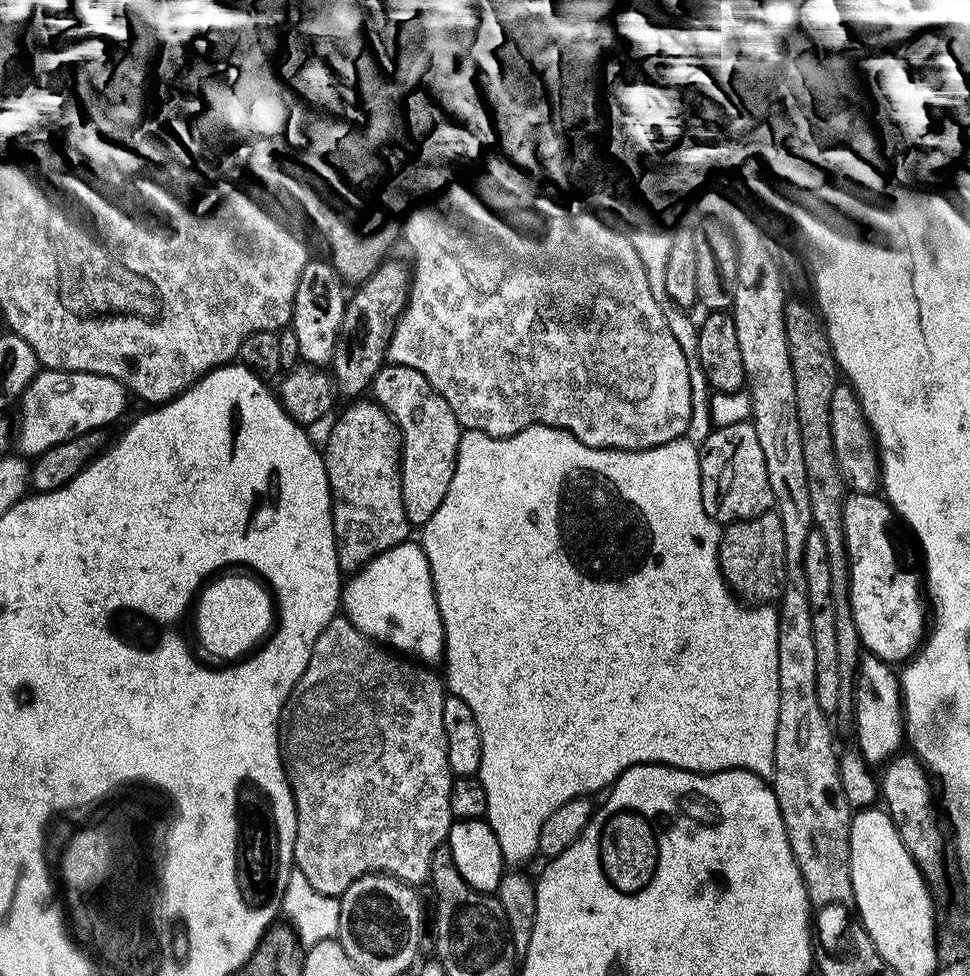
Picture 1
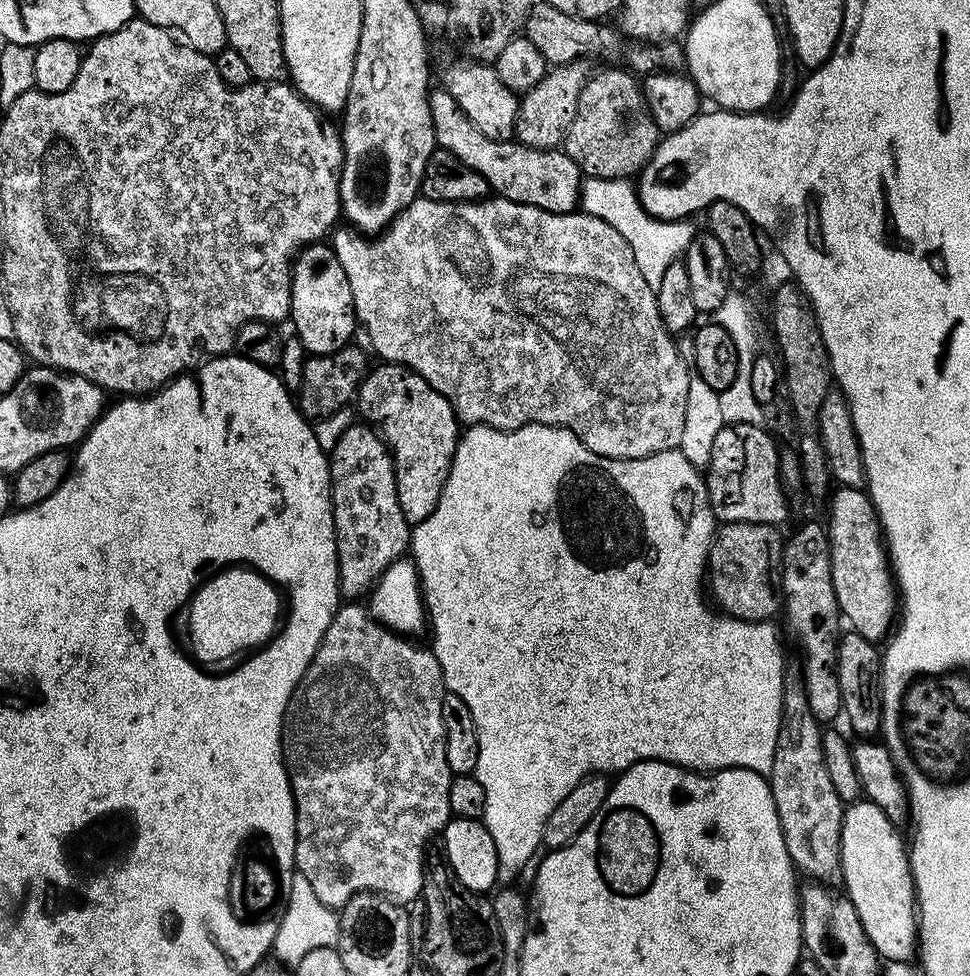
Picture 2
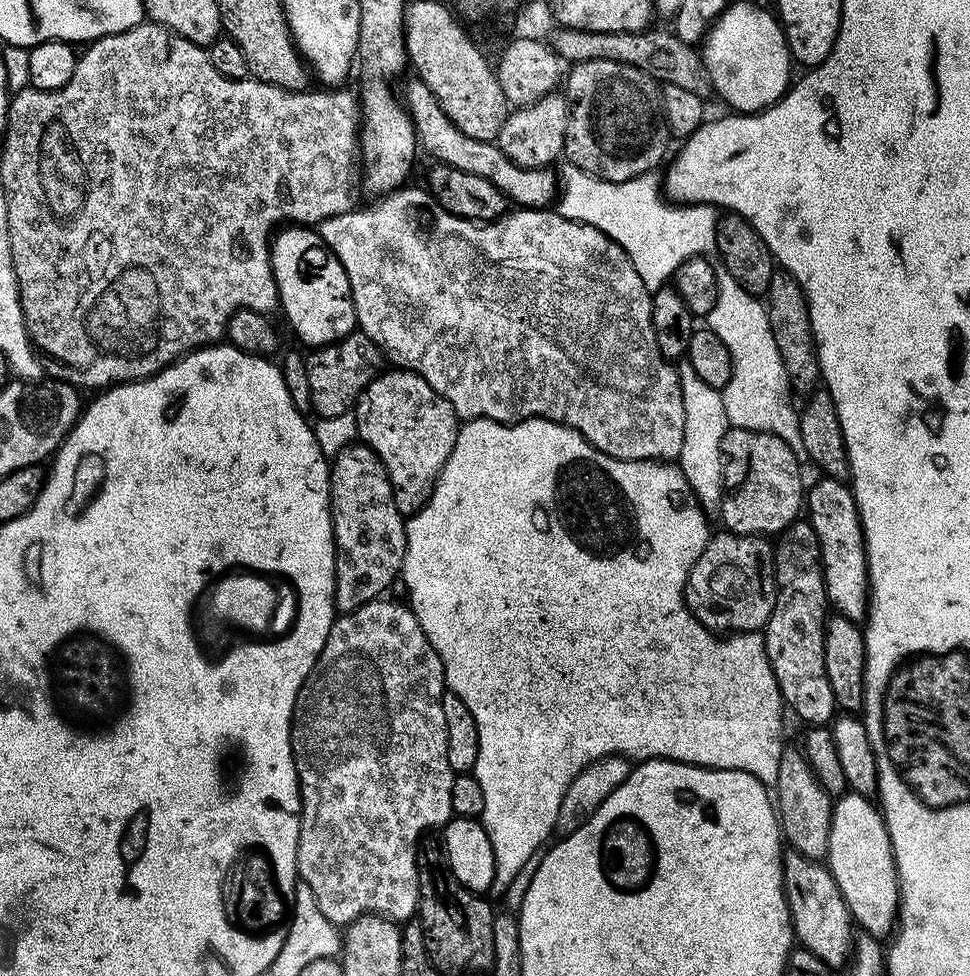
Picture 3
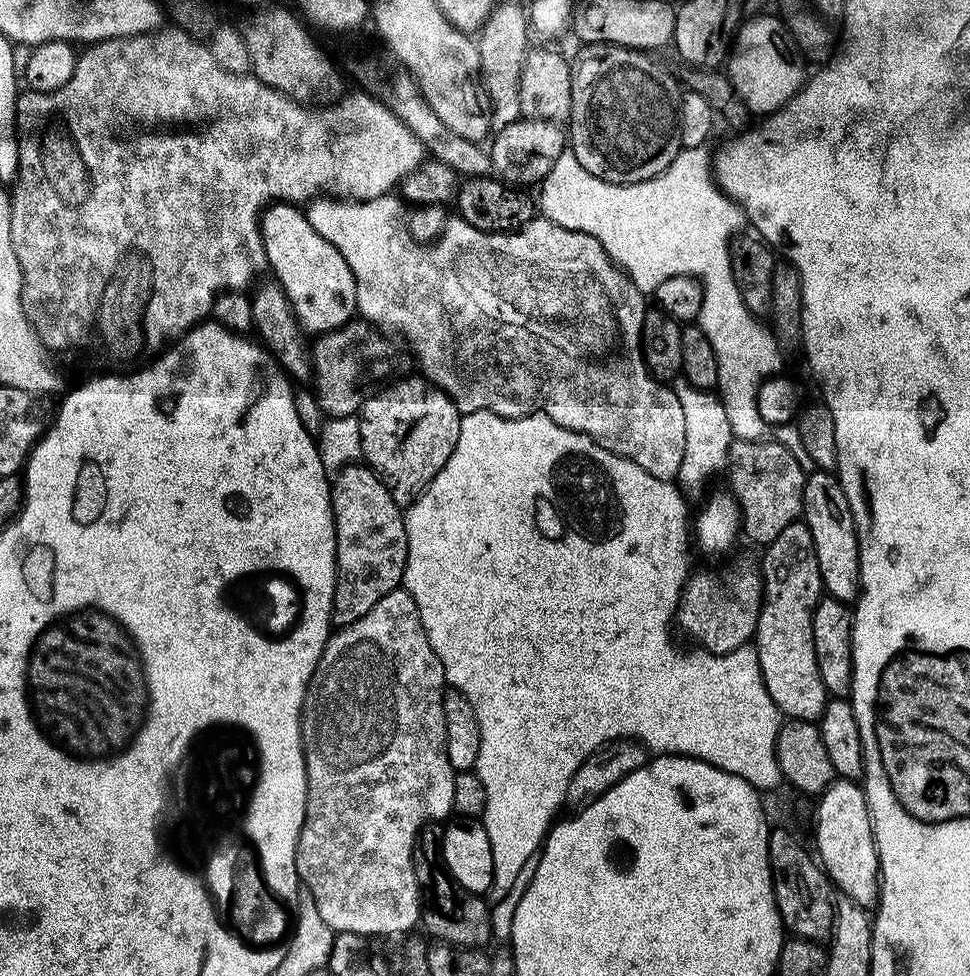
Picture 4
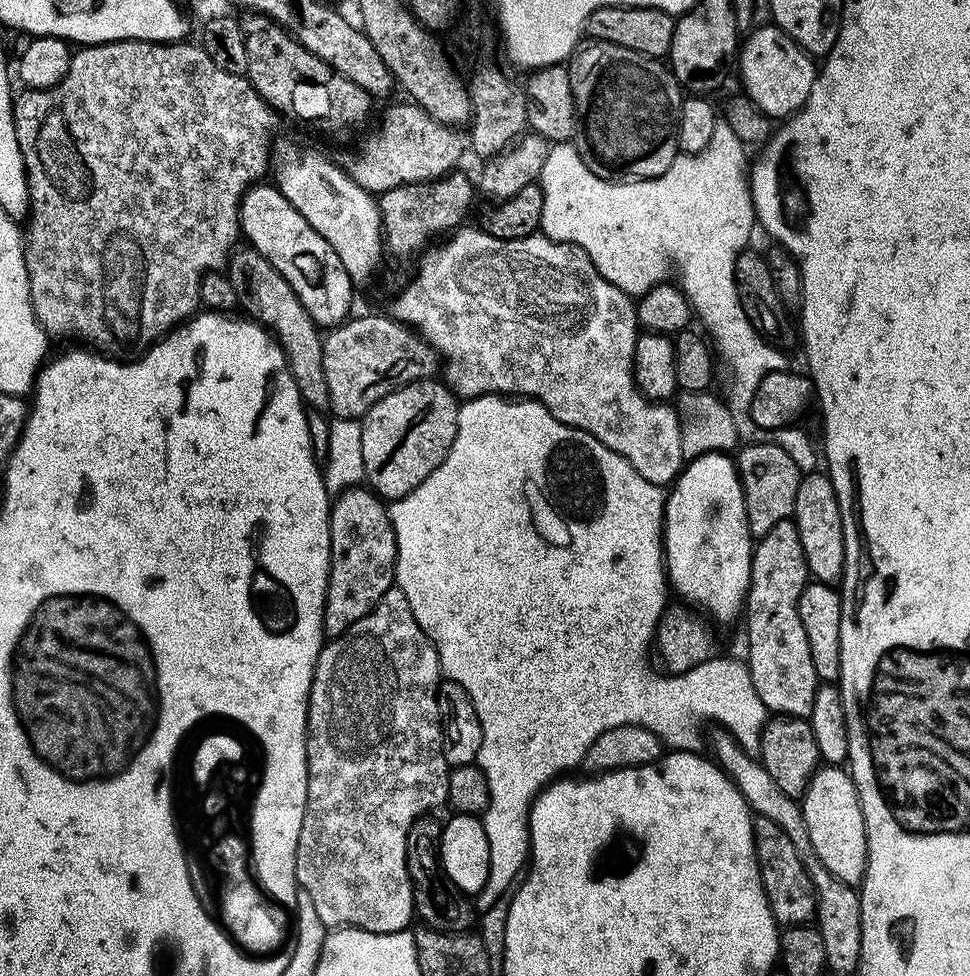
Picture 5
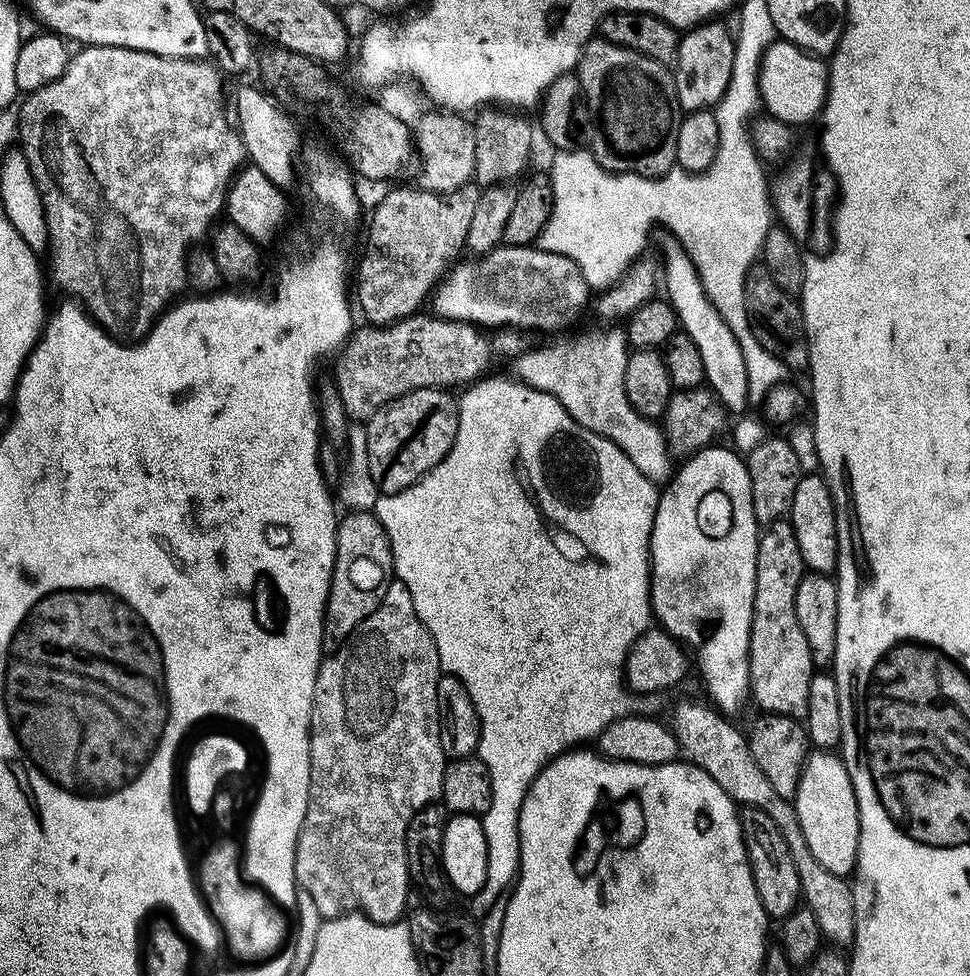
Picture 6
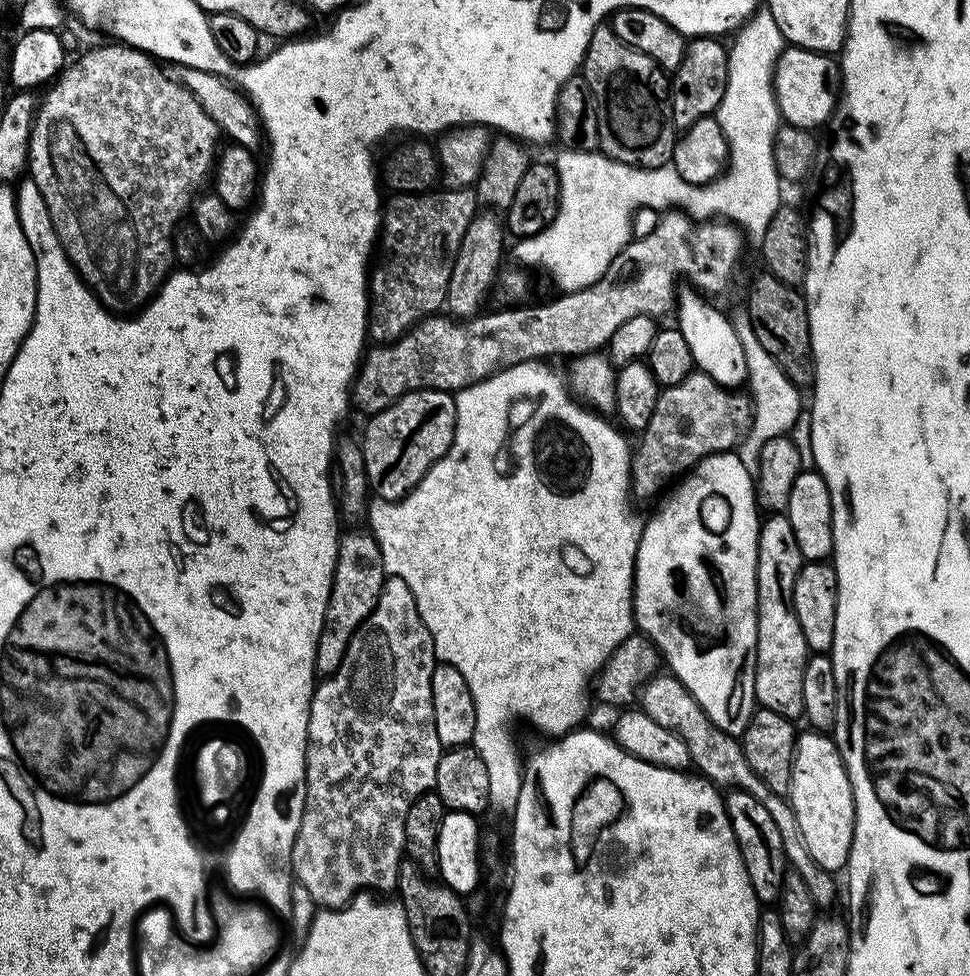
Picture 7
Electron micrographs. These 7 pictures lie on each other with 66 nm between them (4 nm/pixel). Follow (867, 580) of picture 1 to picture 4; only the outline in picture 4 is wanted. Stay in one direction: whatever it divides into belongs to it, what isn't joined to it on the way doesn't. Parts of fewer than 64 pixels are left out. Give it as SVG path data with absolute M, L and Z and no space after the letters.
M816 470L813 473L804 482L802 523L810 530L810 538L814 538L820 583L827 595L836 600L852 602L860 591L858 538L852 525L852 511L846 502L840 481L831 471Z

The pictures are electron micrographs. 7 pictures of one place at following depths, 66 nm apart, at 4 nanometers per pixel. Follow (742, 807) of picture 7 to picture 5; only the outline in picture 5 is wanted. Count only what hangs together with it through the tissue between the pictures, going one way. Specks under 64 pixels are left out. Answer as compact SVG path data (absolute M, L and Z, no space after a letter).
M757 815L754 823L756 825L756 857L760 860L760 877L777 925L807 925L816 915L816 887L810 882L810 874L806 874L806 866L798 850L794 850L794 842L790 842L786 830L770 822L770 818Z

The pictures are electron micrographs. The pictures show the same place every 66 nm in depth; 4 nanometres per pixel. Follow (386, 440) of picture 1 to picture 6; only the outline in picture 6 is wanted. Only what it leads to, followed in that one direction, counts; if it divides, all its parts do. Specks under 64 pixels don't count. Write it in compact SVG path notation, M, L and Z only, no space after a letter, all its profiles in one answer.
M345 511L336 526L336 557L324 611L325 653L338 651L349 634L367 616L374 614L374 610L378 610L393 572L390 538L382 522L378 522L375 511Z

